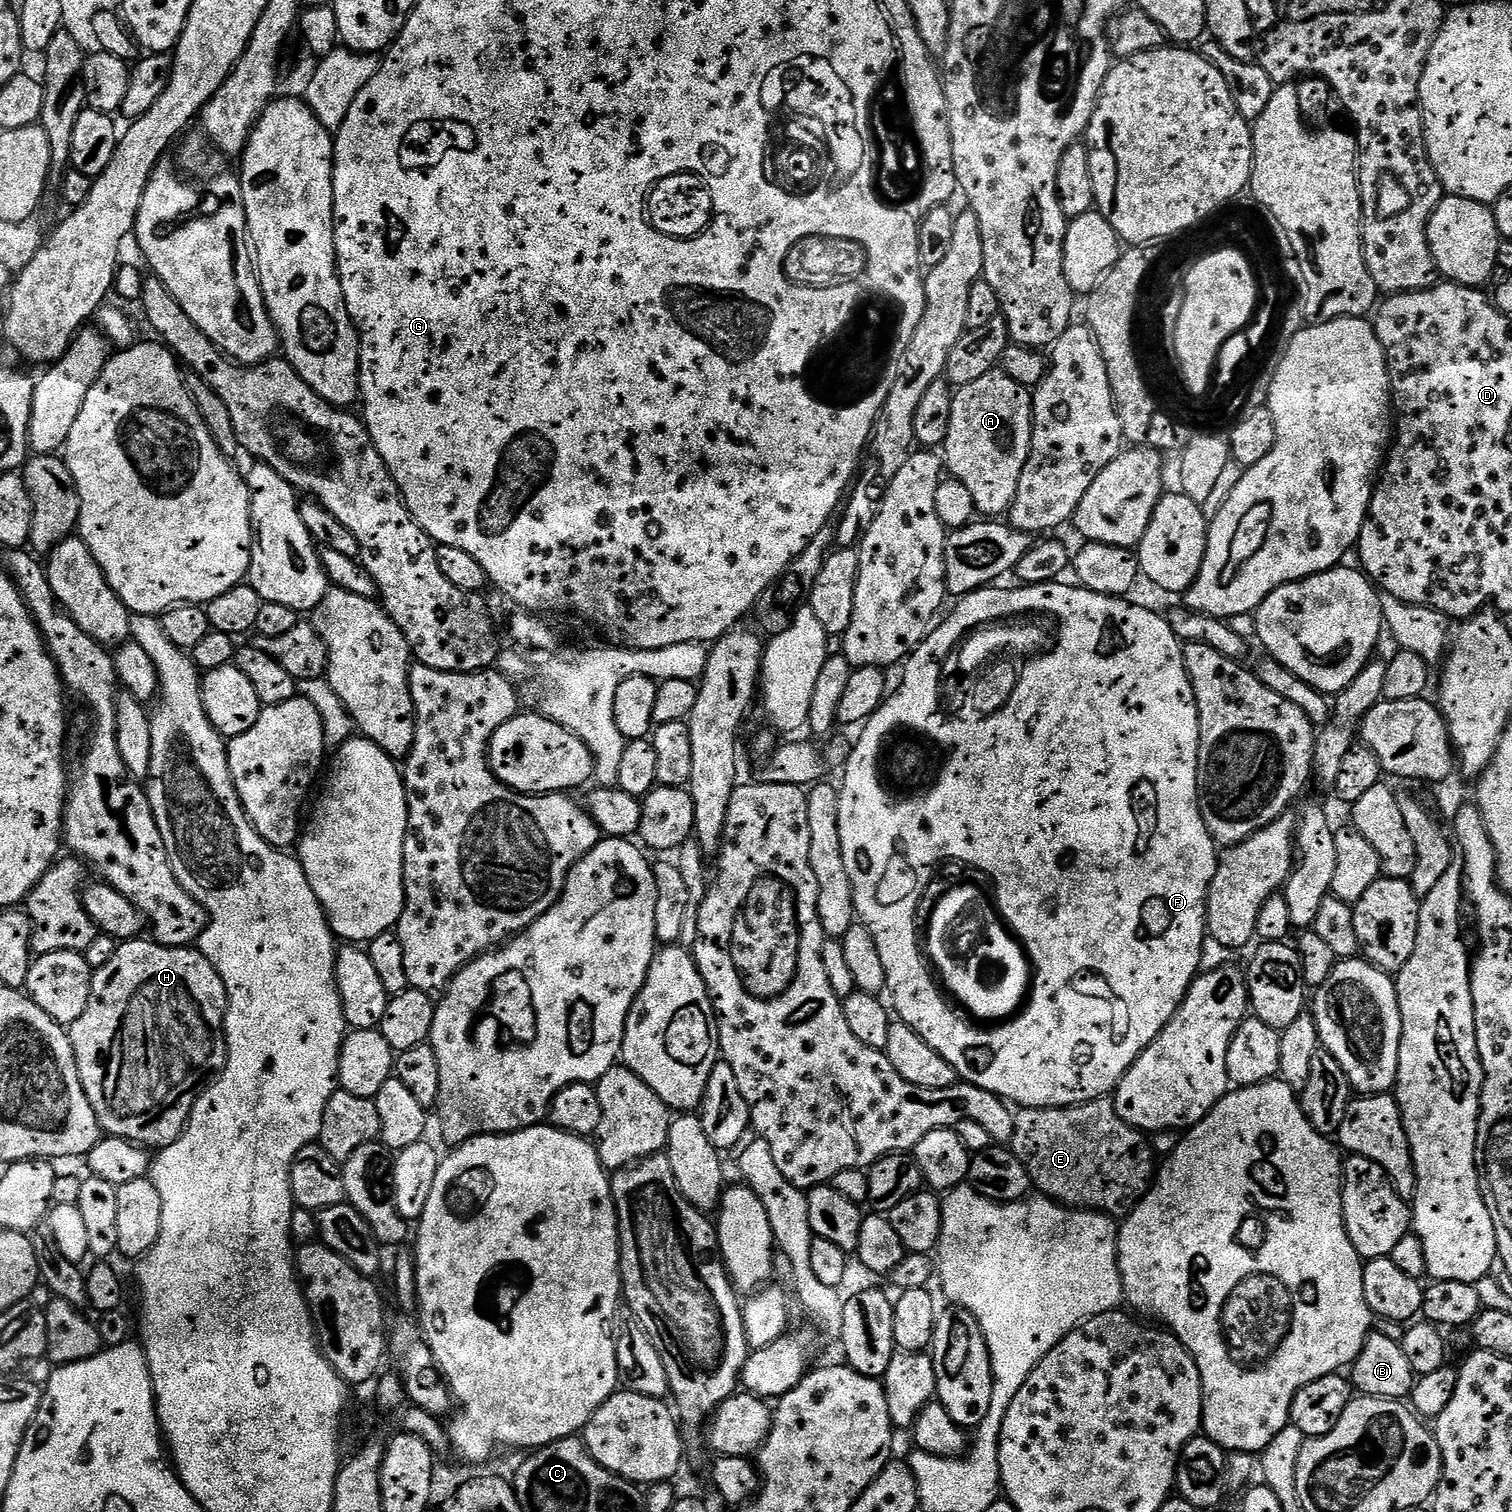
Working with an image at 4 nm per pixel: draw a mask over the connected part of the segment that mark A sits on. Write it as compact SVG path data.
M1002 370L982 374L978 382L956 388L950 410L950 430L942 445L942 459L951 479L962 482L974 498L977 513L984 518L1000 518L1007 513L1018 490L1018 478L1032 449L1032 392Z

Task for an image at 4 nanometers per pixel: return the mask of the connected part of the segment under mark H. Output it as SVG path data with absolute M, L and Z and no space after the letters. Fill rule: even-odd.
M137 938L123 941L117 947L114 958L106 962L106 966L95 969L90 986L90 1002L86 1002L86 1010L82 1010L82 1018L70 1025L72 1049L76 1055L76 1065L82 1086L86 1090L86 1098L98 1118L101 1129L109 1136L126 1138L136 1144L143 1144L149 1150L159 1150L170 1146L184 1133L190 1114L198 1102L198 1098L223 1072L228 1061L228 1043L224 1037L224 1011L228 1008L226 986L214 970L210 961L195 947L167 948L157 944L152 938Z

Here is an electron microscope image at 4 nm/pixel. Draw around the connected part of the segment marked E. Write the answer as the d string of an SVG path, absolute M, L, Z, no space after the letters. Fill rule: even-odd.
M1101 1098L1069 1108L1020 1108L1016 1112L1010 1147L1018 1162L1026 1166L1026 1174L1030 1174L1033 1189L1039 1195L1070 1208L1123 1218L1134 1211L1136 1203L1147 1194L1154 1179L1154 1148L1144 1140L1147 1140L1145 1133L1118 1118L1111 1099Z

